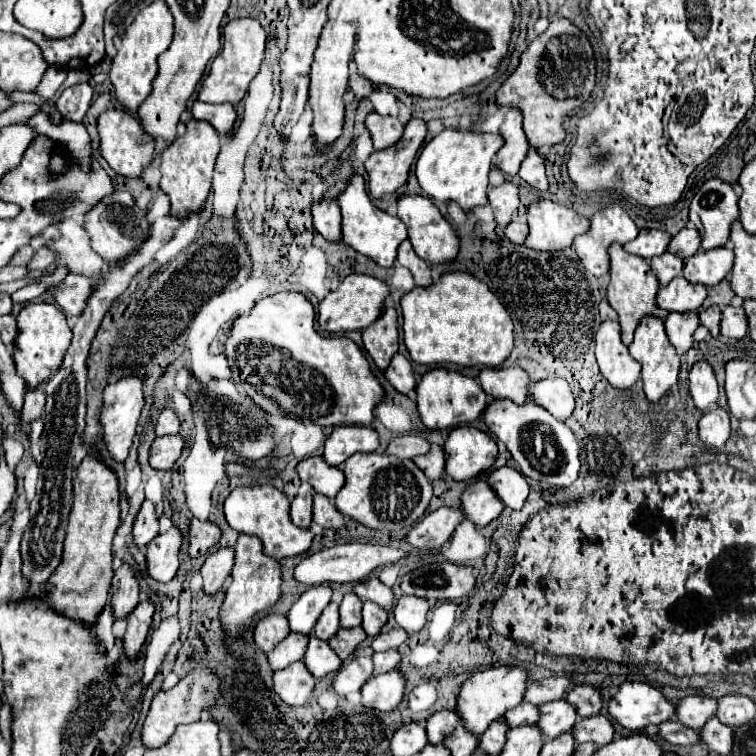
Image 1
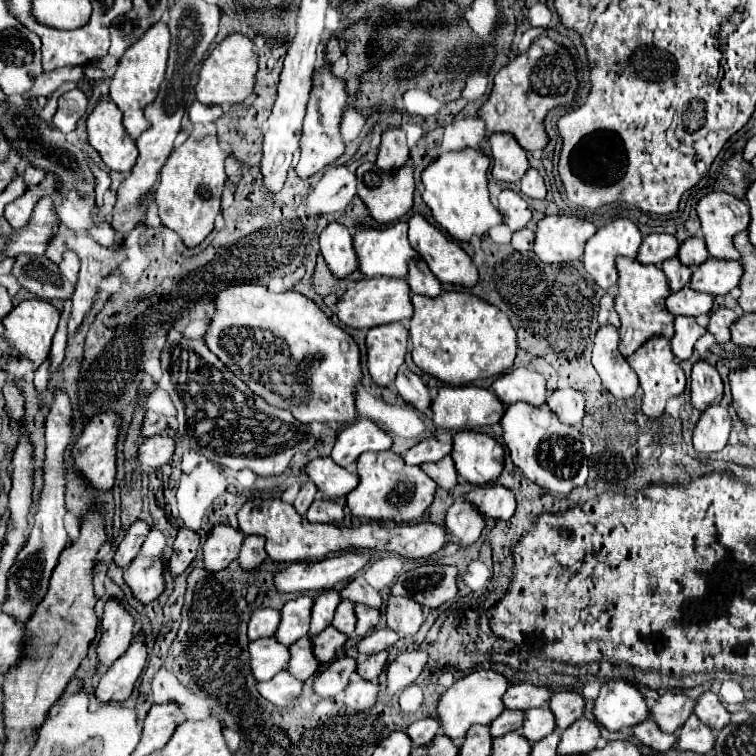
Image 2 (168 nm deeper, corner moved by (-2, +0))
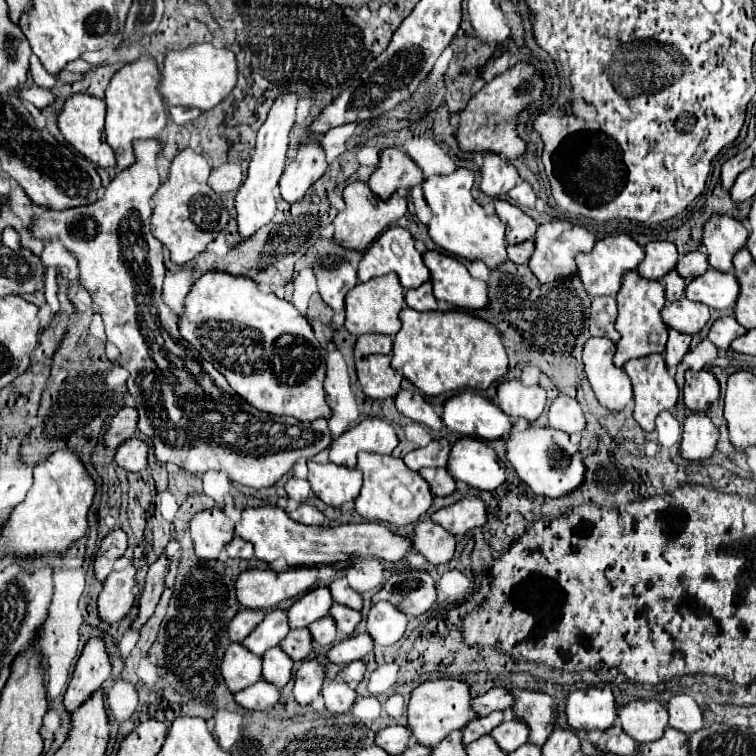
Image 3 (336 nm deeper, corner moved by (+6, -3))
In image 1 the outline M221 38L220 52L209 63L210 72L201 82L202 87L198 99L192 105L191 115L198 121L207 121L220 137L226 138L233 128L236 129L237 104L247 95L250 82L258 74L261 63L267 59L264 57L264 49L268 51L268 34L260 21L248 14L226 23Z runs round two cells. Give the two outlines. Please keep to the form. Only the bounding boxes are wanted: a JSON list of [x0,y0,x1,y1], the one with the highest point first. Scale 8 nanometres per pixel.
[[197,14,268,107],[191,100,237,138]]

